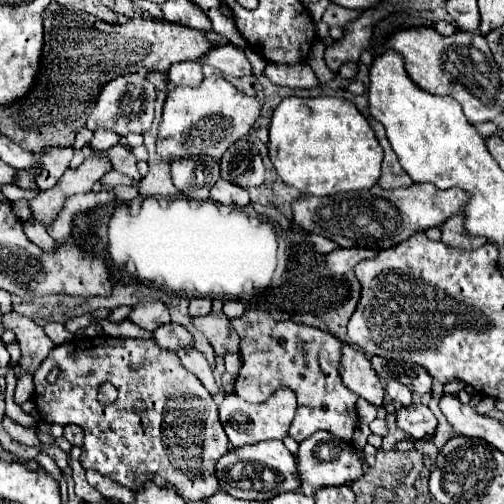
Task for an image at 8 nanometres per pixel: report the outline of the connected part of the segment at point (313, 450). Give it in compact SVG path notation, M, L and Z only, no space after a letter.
M316 432L308 436L304 442L300 442L300 448L296 454L296 470L300 478L300 490L306 496L314 496L316 488L342 486L358 480L364 474L364 462L354 452L354 446L350 442L336 440L336 436L330 436L328 432Z

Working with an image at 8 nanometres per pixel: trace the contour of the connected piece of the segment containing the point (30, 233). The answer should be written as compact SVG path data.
M24 222L24 232L34 244L42 246L42 250L54 248L54 240L50 238L50 234L46 232L46 228L40 222Z

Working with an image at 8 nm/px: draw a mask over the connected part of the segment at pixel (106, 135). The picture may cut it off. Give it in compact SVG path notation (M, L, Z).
M96 130L94 132L94 136L92 136L92 140L90 140L90 144L92 144L92 148L94 150L108 150L108 148L112 148L114 144L118 144L118 134L114 134L114 132L110 132L110 130Z

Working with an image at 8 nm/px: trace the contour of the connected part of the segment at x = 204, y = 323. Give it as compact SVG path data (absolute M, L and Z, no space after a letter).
M210 312L206 316L194 318L194 326L200 328L208 336L216 354L224 356L230 352L238 352L240 336L234 332L234 328L224 312Z

